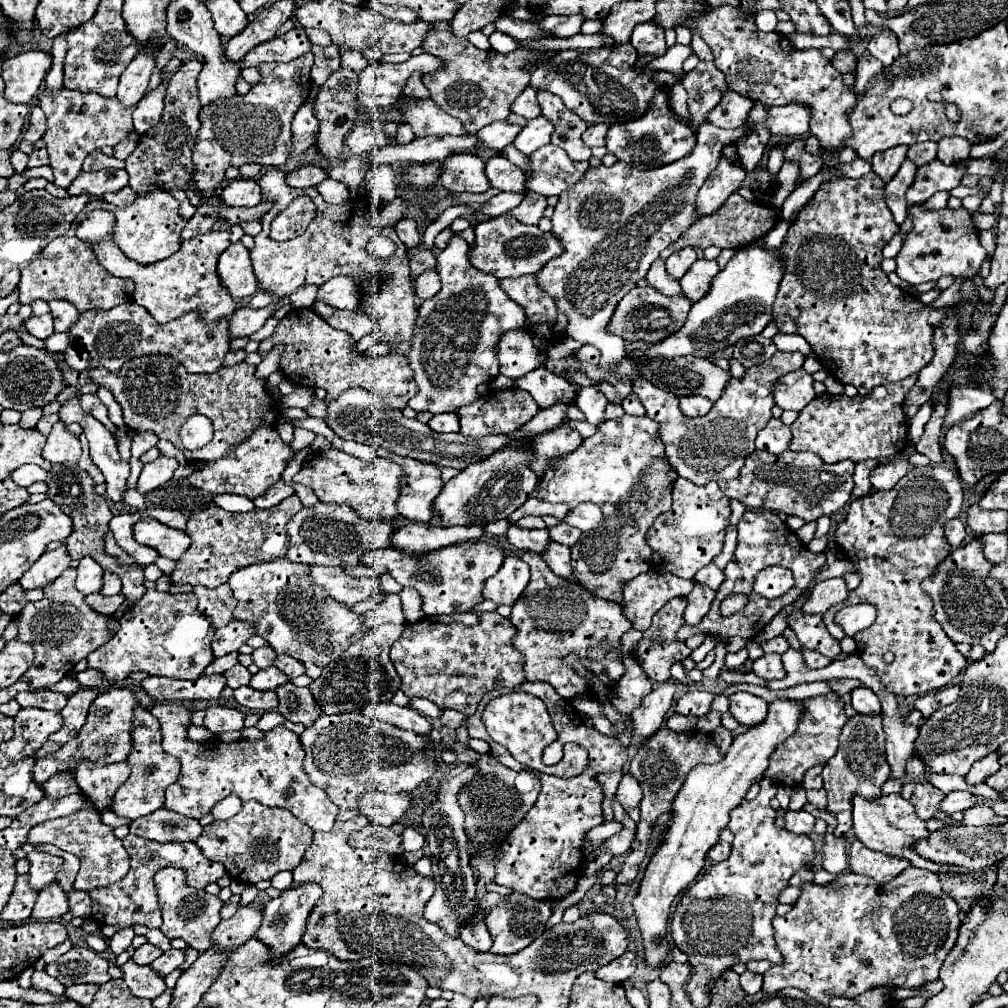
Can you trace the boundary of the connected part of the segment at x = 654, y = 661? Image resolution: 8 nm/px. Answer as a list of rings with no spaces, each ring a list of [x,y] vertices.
[[[673,598],[671,602],[667,602],[667,604],[655,614],[651,626],[643,632],[643,638],[641,638],[641,642],[639,642],[637,650],[635,650],[637,661],[643,666],[645,674],[647,674],[651,680],[655,680],[655,682],[665,682],[665,680],[669,680],[669,678],[671,678],[671,672],[669,672],[671,666],[691,654],[691,650],[689,650],[683,642],[677,642],[677,640],[675,640],[677,630],[685,624],[685,620],[683,620],[683,610],[685,610],[685,606],[687,606],[687,600],[685,600],[685,598]]]

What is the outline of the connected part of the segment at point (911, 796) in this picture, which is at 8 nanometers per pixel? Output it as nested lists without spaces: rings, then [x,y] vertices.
[[[907,782],[901,790],[901,796],[915,806],[915,812],[921,820],[933,818],[933,814],[939,812],[939,802],[945,798],[945,794],[933,788],[929,782]]]

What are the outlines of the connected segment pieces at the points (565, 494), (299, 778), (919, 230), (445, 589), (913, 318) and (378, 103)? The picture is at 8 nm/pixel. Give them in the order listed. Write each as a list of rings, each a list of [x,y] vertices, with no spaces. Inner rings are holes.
[[[625,414],[621,418],[599,424],[597,434],[585,438],[575,452],[551,462],[537,488],[537,498],[553,504],[565,502],[569,508],[575,508],[581,502],[593,502],[597,506],[609,502],[617,506],[621,500],[631,498],[633,486],[639,482],[643,468],[649,466],[653,458],[665,458],[659,426],[647,416]]]
[[[155,704],[151,714],[161,724],[161,746],[165,752],[173,754],[181,762],[181,774],[175,784],[165,792],[165,808],[179,812],[187,818],[203,818],[211,808],[229,794],[239,796],[243,802],[257,800],[265,806],[287,808],[301,822],[313,830],[329,832],[337,818],[337,806],[329,796],[311,784],[309,776],[303,770],[303,746],[299,736],[289,732],[283,726],[273,728],[265,734],[263,740],[237,740],[237,742],[191,742],[187,738],[187,728],[191,726],[191,712],[181,704]]]
[[[911,206],[909,216],[913,220],[913,230],[905,236],[903,248],[895,258],[895,272],[901,280],[917,286],[921,282],[937,282],[941,276],[971,278],[979,272],[987,252],[979,244],[977,228],[973,226],[971,214],[965,208],[925,210],[923,206]]]
[[[463,542],[445,546],[443,550],[433,550],[427,554],[407,556],[403,550],[395,548],[383,548],[383,550],[371,550],[361,556],[363,564],[383,564],[389,574],[403,586],[415,588],[423,598],[423,612],[427,616],[439,616],[439,614],[457,614],[457,612],[469,612],[475,604],[481,604],[483,598],[483,582],[491,578],[503,564],[505,554],[501,548],[485,544],[485,542]]]
[[[879,176],[857,180],[835,178],[815,192],[805,210],[791,224],[783,242],[785,276],[773,304],[773,322],[779,332],[801,334],[811,344],[823,370],[841,384],[853,384],[861,396],[875,386],[917,374],[933,358],[931,336],[935,326],[949,314],[945,308],[937,310],[921,304],[915,296],[895,288],[883,274],[881,250],[899,232],[885,204],[883,188],[885,182]]]
[[[431,54],[411,56],[407,62],[401,64],[369,64],[357,82],[357,100],[365,109],[389,108],[397,102],[407,78],[413,72],[429,74],[439,70],[443,64],[439,58]]]

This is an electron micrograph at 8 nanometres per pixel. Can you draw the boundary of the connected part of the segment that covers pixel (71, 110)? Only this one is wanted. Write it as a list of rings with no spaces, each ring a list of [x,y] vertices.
[[[61,88],[55,92],[43,90],[39,96],[39,106],[47,116],[47,132],[43,134],[43,142],[49,152],[55,184],[61,188],[67,188],[77,178],[81,164],[91,150],[107,144],[119,144],[133,130],[133,110],[123,108],[117,98],[101,98],[99,94],[83,94]]]

